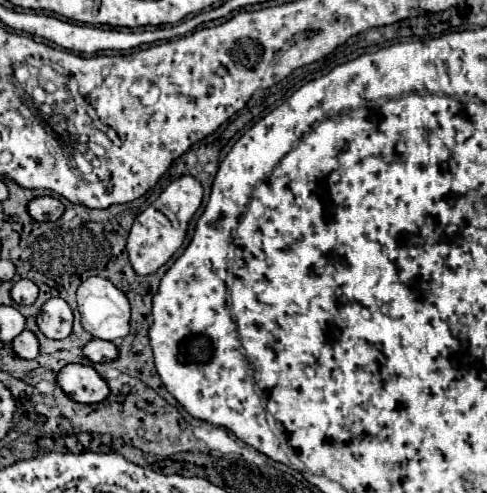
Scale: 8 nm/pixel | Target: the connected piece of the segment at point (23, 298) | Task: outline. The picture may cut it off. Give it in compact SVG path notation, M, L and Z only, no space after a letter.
M21 279L21 281L13 283L13 287L11 287L11 297L19 305L31 305L37 299L37 293L39 293L37 285L27 279Z

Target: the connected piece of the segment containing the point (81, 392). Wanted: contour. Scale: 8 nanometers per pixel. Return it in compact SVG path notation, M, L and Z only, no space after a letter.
M65 365L57 375L57 383L69 399L85 405L101 403L109 395L107 383L91 365Z

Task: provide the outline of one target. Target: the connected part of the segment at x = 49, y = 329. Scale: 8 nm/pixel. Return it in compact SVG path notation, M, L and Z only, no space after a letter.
M49 299L43 303L35 321L45 337L65 339L73 327L73 311L63 299Z

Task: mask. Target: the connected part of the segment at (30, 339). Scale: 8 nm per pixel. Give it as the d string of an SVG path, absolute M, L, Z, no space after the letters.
M23 329L11 341L11 347L13 347L15 355L21 357L21 359L35 359L39 355L39 341L37 341L37 337L29 329Z

